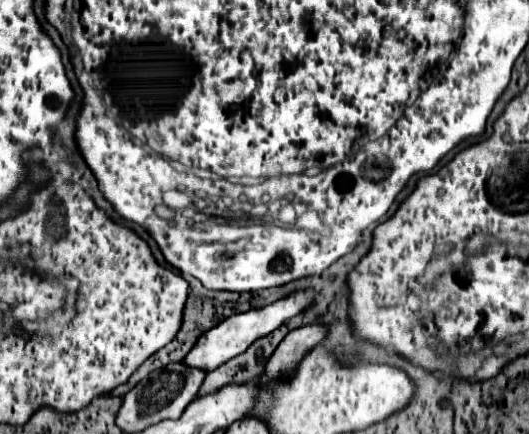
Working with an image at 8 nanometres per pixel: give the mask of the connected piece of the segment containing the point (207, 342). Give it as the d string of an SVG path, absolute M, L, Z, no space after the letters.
M299 290L291 296L285 296L281 300L277 300L275 304L269 304L265 308L259 310L249 310L243 314L233 314L227 320L219 322L219 326L203 332L199 336L199 342L195 342L195 346L191 348L191 352L183 358L183 364L191 366L191 368L199 368L203 372L211 372L215 368L219 368L223 362L229 362L231 358L243 354L257 338L263 338L265 334L273 332L275 328L279 328L287 318L297 316L299 312L303 312L303 308L307 308L313 302L313 292L311 290Z

